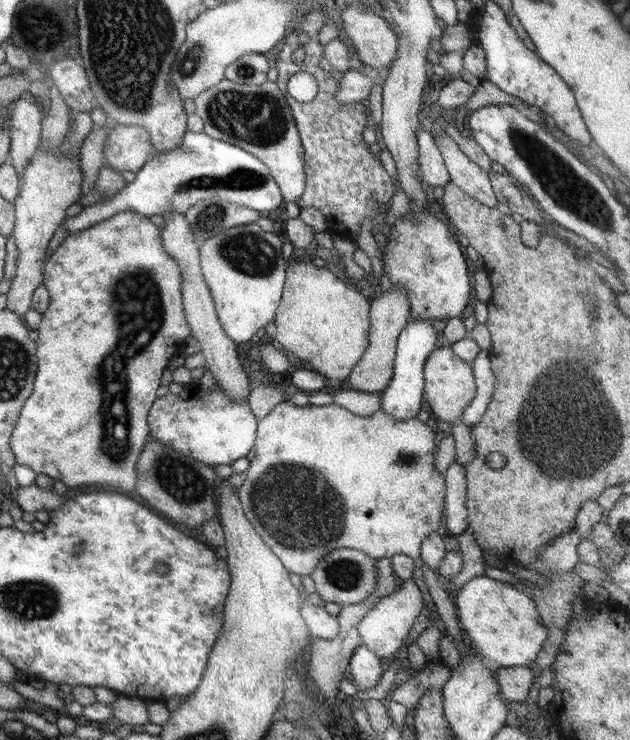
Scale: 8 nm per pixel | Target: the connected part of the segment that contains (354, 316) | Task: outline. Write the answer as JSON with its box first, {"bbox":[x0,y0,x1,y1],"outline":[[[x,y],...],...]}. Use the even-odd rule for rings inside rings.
{"bbox":[275,263,369,379],"outline":[[[295,263],[286,269],[281,303],[275,314],[275,341],[303,360],[315,373],[329,379],[348,379],[368,348],[369,300],[348,288],[335,271],[312,263]]]}

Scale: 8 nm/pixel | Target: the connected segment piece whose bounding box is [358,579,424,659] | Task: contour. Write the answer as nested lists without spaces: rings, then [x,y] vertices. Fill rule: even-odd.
[[[413,579],[403,581],[403,586],[391,596],[379,600],[358,625],[362,645],[366,645],[381,659],[392,656],[407,638],[412,624],[417,621],[423,608],[424,598]]]

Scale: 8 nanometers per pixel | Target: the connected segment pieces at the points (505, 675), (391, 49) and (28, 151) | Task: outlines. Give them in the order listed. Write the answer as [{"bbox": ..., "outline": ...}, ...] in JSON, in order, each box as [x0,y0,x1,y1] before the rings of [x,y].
[{"bbox":[495,666,538,702],"outline":[[[495,666],[495,672],[503,698],[514,702],[524,702],[528,698],[528,692],[538,677],[531,666]]]},{"bbox":[341,5,399,69],"outline":[[[342,5],[341,18],[343,20],[342,32],[346,32],[348,38],[350,38],[347,44],[354,46],[354,50],[358,52],[358,58],[362,64],[375,69],[381,69],[386,65],[392,64],[392,60],[397,54],[399,38],[390,29],[390,24],[381,14],[364,13],[356,9],[356,7]]]},{"bbox":[10,92,42,178],"outline":[[[25,92],[12,107],[10,122],[10,156],[12,166],[19,178],[23,178],[25,168],[30,164],[41,144],[42,121],[40,108],[35,98]]]}]

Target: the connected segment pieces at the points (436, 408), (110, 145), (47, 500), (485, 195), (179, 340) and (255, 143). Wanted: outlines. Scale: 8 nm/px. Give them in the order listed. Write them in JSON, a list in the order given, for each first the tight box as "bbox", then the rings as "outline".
[{"bbox":[424,346,477,424],"outline":[[[438,346],[426,361],[424,377],[424,398],[428,400],[431,412],[440,420],[452,424],[459,422],[462,413],[477,395],[471,364],[460,360],[450,346]]]},{"bbox":[104,124,156,173],"outline":[[[116,124],[109,134],[104,147],[105,162],[116,171],[130,170],[137,173],[156,154],[150,138],[150,133],[141,126]]]},{"bbox":[17,485,66,514],"outline":[[[38,485],[21,487],[17,491],[17,505],[23,512],[35,514],[40,510],[52,512],[60,508],[66,501],[66,497],[58,495],[55,491],[42,490]]]},{"bbox":[431,129,499,207],"outline":[[[431,129],[431,135],[444,159],[451,182],[484,206],[496,207],[499,200],[493,191],[489,172],[470,161],[446,133]]]},{"bbox":[11,211,191,492],"outline":[[[130,211],[119,212],[118,214],[112,216],[112,218],[103,220],[100,222],[100,224],[96,224],[96,226],[93,226],[92,228],[87,228],[86,230],[81,230],[72,236],[65,237],[64,242],[62,242],[62,244],[54,251],[54,254],[49,258],[49,260],[44,263],[44,276],[42,284],[48,289],[49,295],[51,296],[51,303],[46,312],[42,314],[42,323],[40,323],[40,327],[37,329],[39,335],[38,339],[35,341],[35,344],[38,368],[34,382],[34,391],[24,403],[20,418],[18,419],[16,428],[13,430],[11,436],[11,450],[12,453],[14,453],[14,457],[16,457],[17,464],[31,468],[37,475],[46,474],[46,476],[49,476],[54,480],[60,480],[60,482],[63,482],[67,488],[76,488],[76,486],[98,486],[100,484],[100,486],[121,488],[121,490],[126,490],[126,492],[132,492],[132,490],[135,490],[137,483],[136,468],[138,458],[140,458],[140,454],[142,454],[142,448],[144,448],[144,445],[146,445],[149,440],[150,427],[147,421],[148,413],[152,408],[153,402],[157,399],[156,392],[161,386],[160,379],[162,378],[162,374],[164,374],[164,370],[167,370],[170,360],[176,356],[176,352],[178,353],[182,350],[185,345],[186,338],[191,335],[190,326],[188,326],[188,322],[186,322],[186,313],[184,313],[182,283],[183,278],[180,265],[166,252],[162,242],[161,230],[155,226],[149,218],[142,216],[141,214],[136,214],[135,212]]]},{"bbox":[195,79,306,200],"outline":[[[224,79],[195,100],[195,114],[202,119],[204,132],[228,144],[243,148],[261,160],[277,182],[283,199],[298,200],[306,187],[305,152],[292,110],[275,82],[243,85]]]}]

